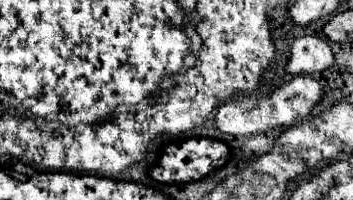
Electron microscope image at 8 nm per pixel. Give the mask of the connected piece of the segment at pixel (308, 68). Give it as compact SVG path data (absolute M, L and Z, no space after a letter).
M318 36L296 38L290 48L290 60L286 70L290 74L316 74L324 72L334 64L334 52L328 40Z

